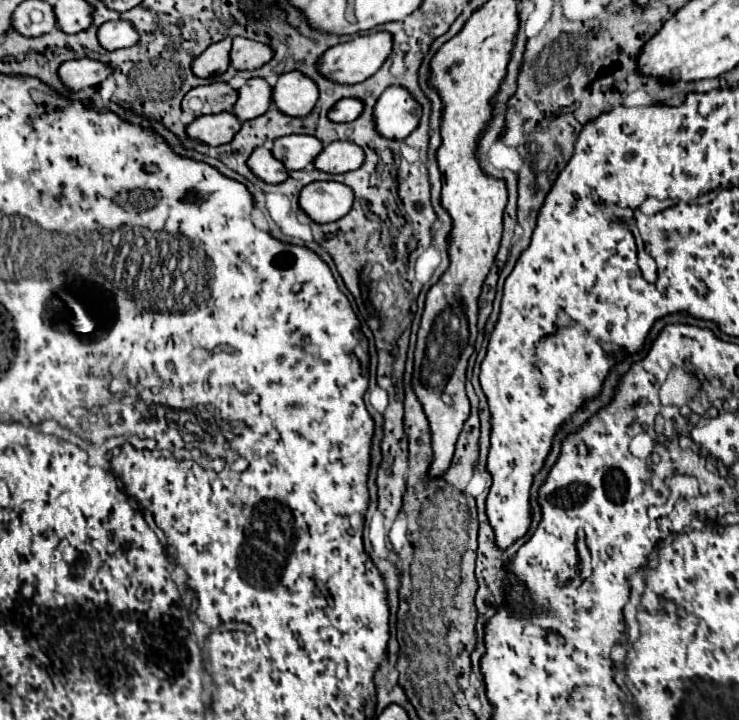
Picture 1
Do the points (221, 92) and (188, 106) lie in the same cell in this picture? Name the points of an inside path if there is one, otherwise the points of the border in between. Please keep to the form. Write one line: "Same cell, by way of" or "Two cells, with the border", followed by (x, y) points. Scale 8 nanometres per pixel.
Same cell, by way of (191, 94)

